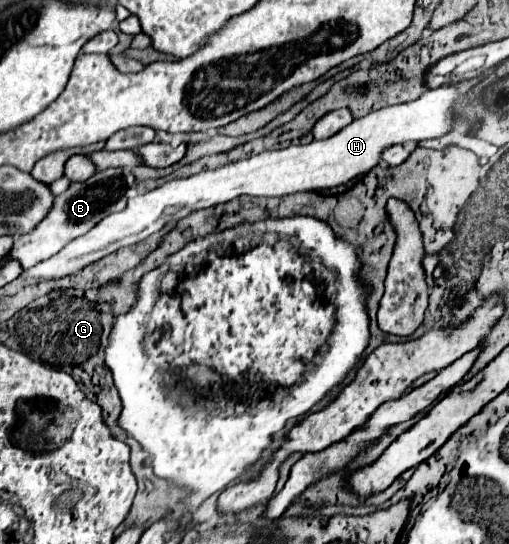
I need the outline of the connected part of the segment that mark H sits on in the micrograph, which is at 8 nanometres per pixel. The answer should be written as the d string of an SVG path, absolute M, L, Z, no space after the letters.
M488 69L486 73L470 81L452 83L440 89L430 89L426 95L422 95L416 101L408 101L408 103L378 109L376 113L368 113L366 117L354 119L334 137L328 137L324 141L312 141L308 145L286 147L278 151L264 151L250 159L234 161L220 169L202 171L186 179L174 179L144 195L130 197L124 211L104 217L94 229L90 229L86 235L72 239L54 257L42 261L40 265L34 265L32 269L24 269L22 279L28 279L28 277L30 279L60 279L60 277L72 275L84 269L86 265L102 259L104 255L118 251L120 247L134 245L146 239L148 235L160 231L170 221L180 221L192 211L226 203L238 195L282 197L296 191L322 191L322 189L334 189L336 185L348 183L352 177L358 177L360 173L366 173L374 165L378 165L380 161L378 157L384 147L398 145L404 141L418 143L422 139L442 137L444 133L448 133L454 123L454 111L452 111L454 99L458 99L460 93L468 93L474 85L478 85L490 73L492 69Z

